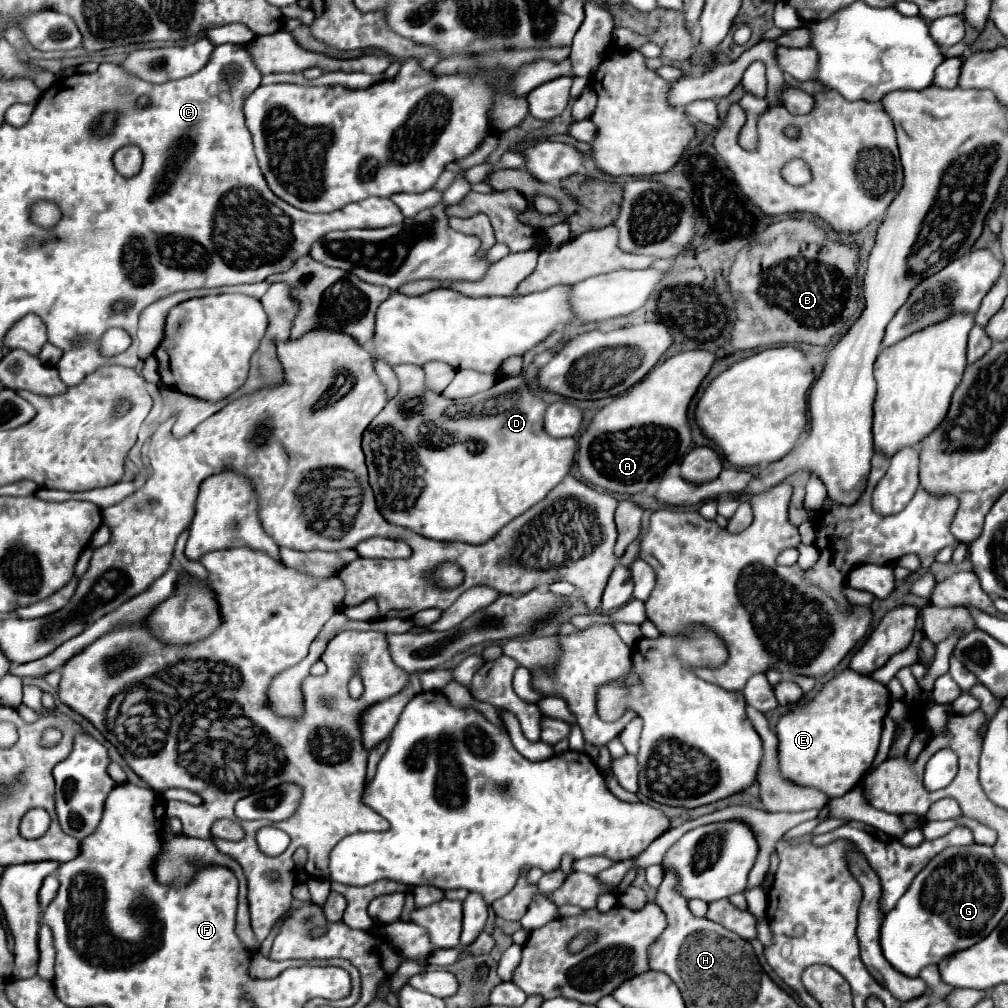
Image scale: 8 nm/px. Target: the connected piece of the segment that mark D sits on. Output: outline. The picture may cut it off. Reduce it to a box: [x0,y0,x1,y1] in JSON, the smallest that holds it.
[362,338,578,544]

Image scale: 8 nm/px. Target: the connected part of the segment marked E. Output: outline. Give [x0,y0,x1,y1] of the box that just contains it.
[778,668,890,798]

